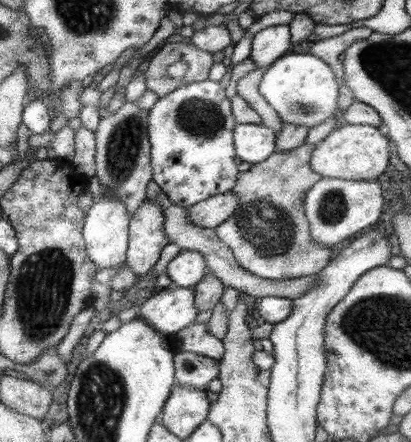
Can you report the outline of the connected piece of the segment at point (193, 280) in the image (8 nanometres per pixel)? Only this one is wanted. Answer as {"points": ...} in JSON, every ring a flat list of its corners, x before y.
{"points":[[181,250,168,265,168,276,176,288,194,287,207,273,206,263,201,253]]}

